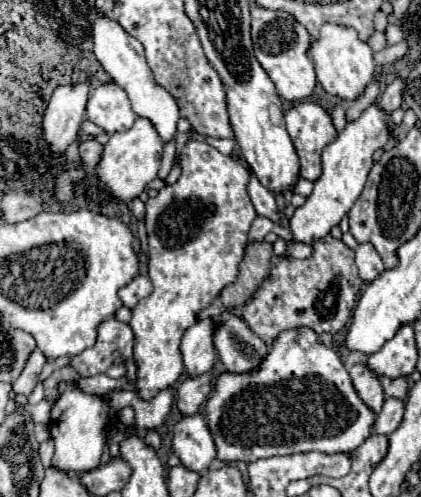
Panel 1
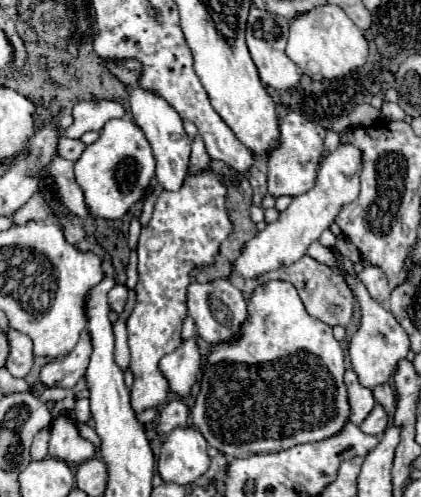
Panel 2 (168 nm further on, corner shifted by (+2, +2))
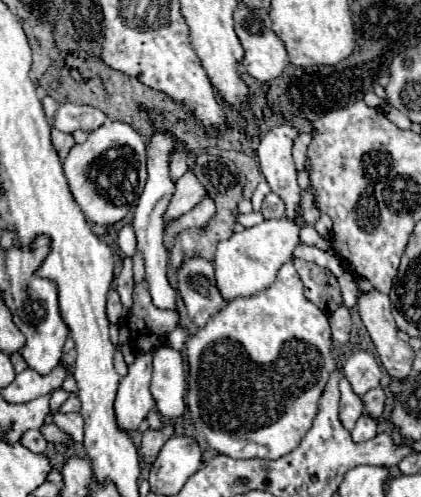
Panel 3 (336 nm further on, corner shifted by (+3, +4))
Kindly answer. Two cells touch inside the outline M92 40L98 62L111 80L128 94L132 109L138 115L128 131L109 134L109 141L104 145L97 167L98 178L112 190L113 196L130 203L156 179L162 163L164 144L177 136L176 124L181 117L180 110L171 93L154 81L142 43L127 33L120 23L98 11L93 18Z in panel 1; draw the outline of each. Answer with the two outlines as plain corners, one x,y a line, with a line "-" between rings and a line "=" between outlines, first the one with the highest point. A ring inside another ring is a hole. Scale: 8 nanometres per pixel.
99,11
93,18
92,40
95,57
111,80
128,94
135,115
138,115
138,118
148,119
158,131
164,144
177,136
176,124
181,116
176,99
154,81
142,43
127,33
124,27
108,14
=
138,118
128,131
109,134
109,141
104,145
104,152
97,167
98,178
112,190
115,198
130,203
156,179
162,163
162,153
164,141
154,125
148,119

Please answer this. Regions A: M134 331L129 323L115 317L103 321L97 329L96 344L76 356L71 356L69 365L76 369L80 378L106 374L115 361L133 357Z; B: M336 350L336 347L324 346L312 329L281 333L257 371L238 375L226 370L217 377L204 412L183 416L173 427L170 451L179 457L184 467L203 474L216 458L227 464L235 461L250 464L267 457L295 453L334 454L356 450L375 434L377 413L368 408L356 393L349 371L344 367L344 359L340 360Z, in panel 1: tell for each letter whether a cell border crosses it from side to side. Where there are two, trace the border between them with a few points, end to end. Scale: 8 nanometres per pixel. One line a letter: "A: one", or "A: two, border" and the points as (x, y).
A: one
B: two, border (204, 412), (211, 435), (217, 457)

